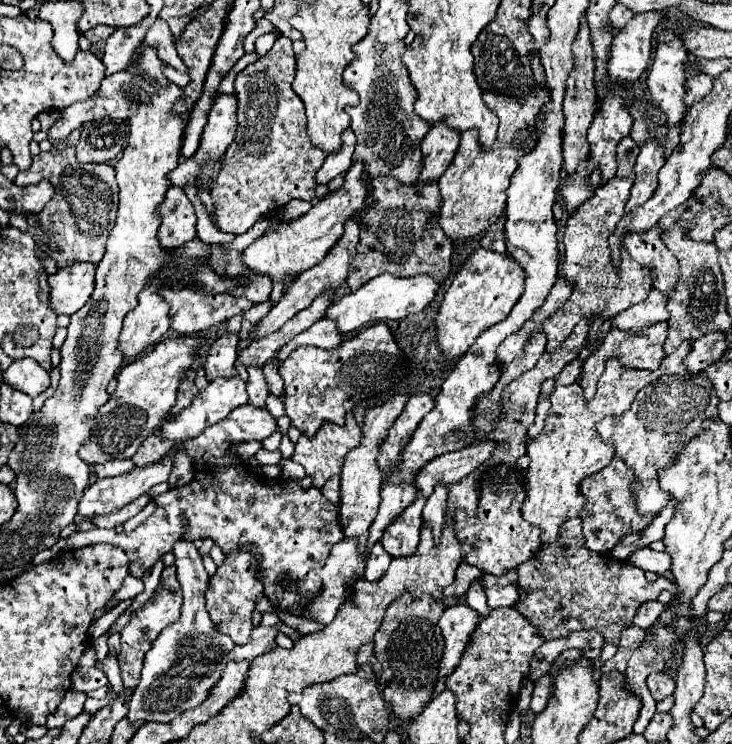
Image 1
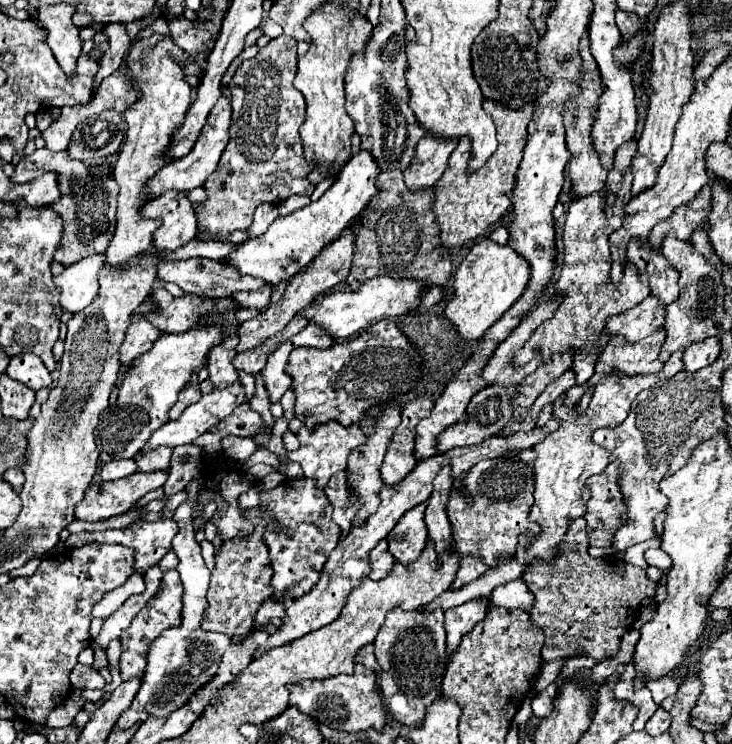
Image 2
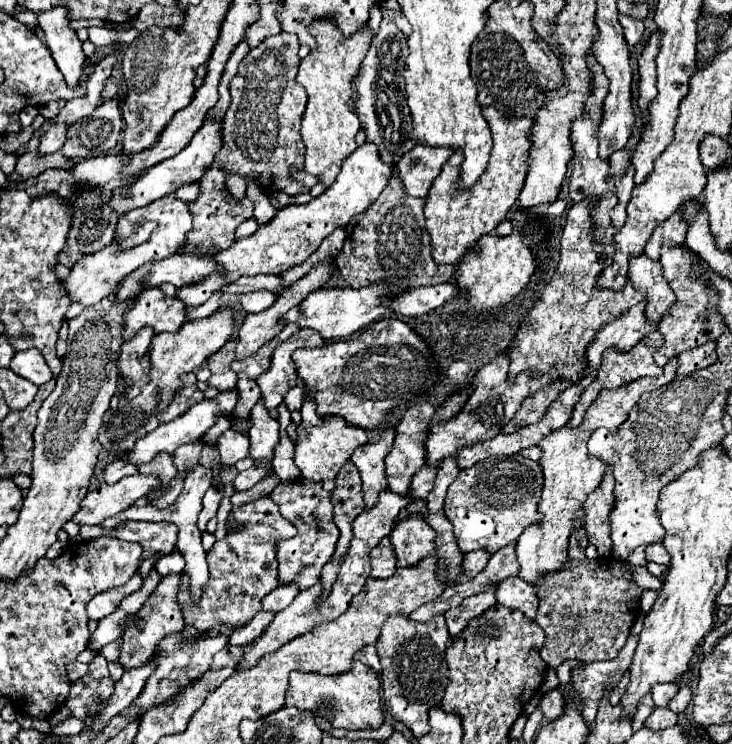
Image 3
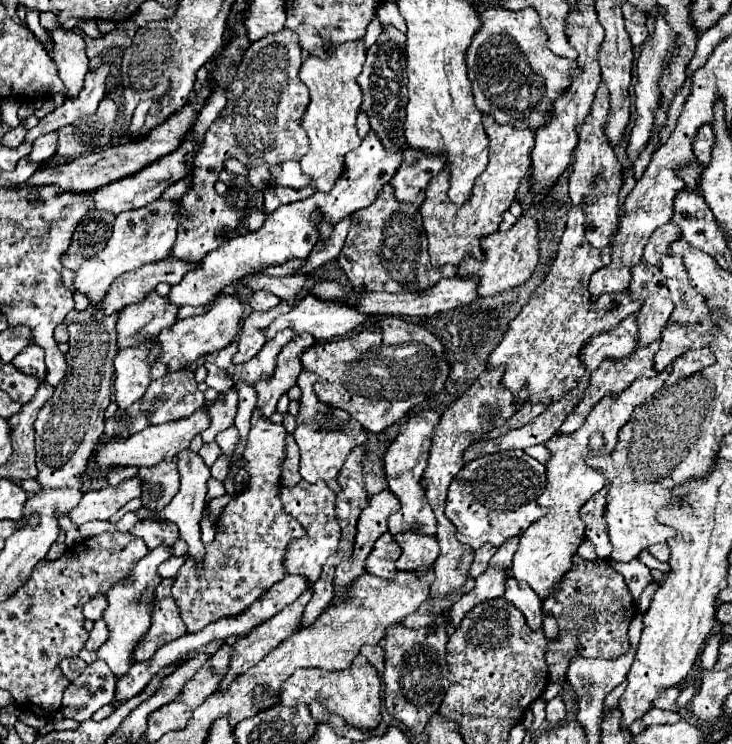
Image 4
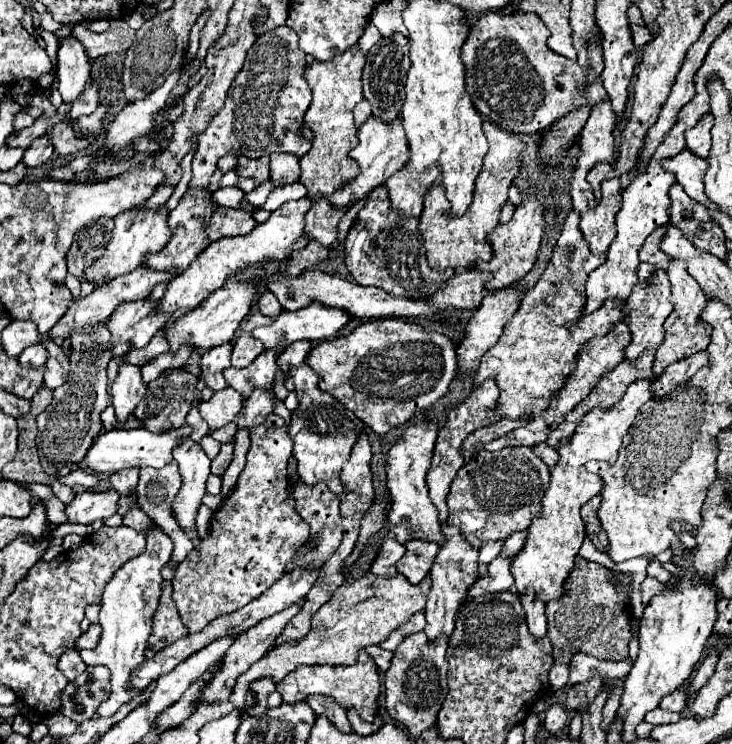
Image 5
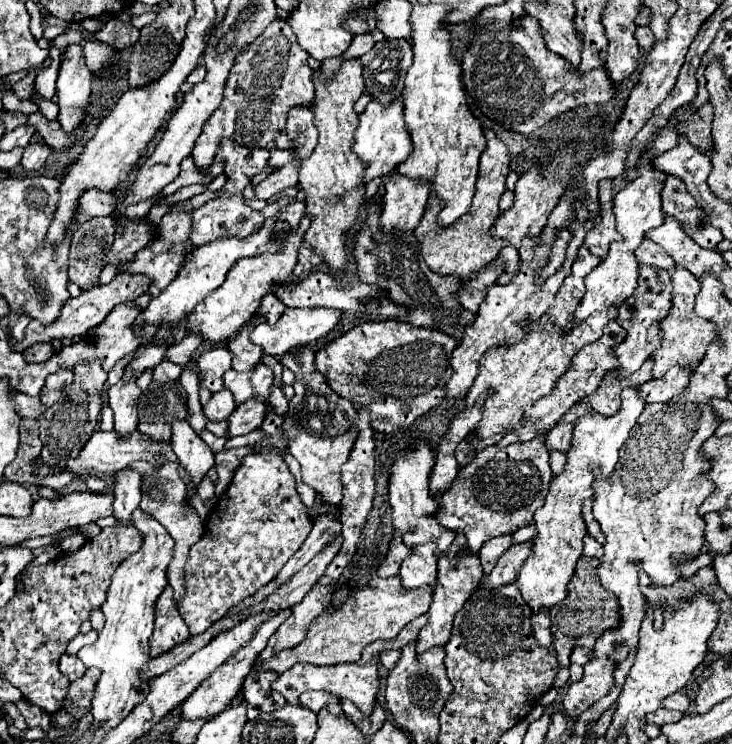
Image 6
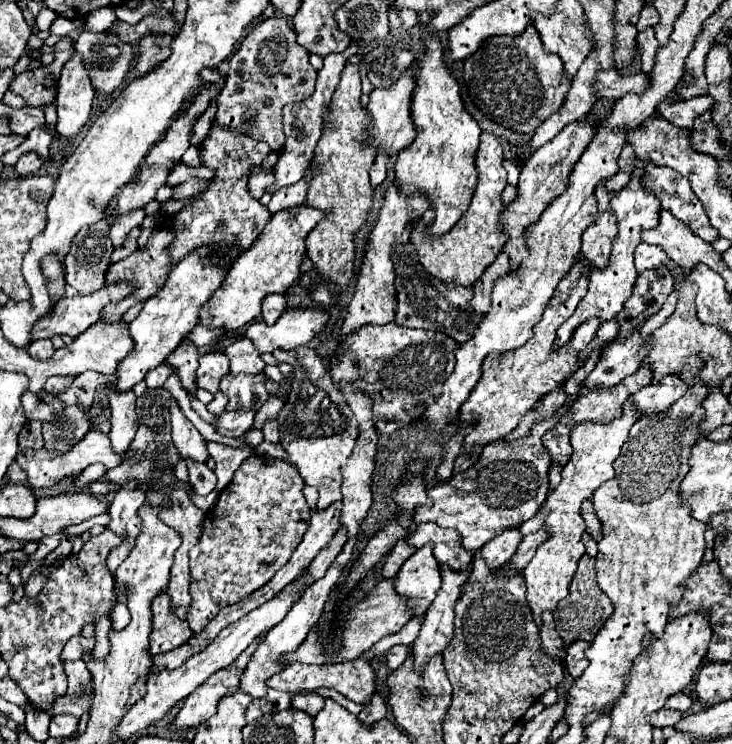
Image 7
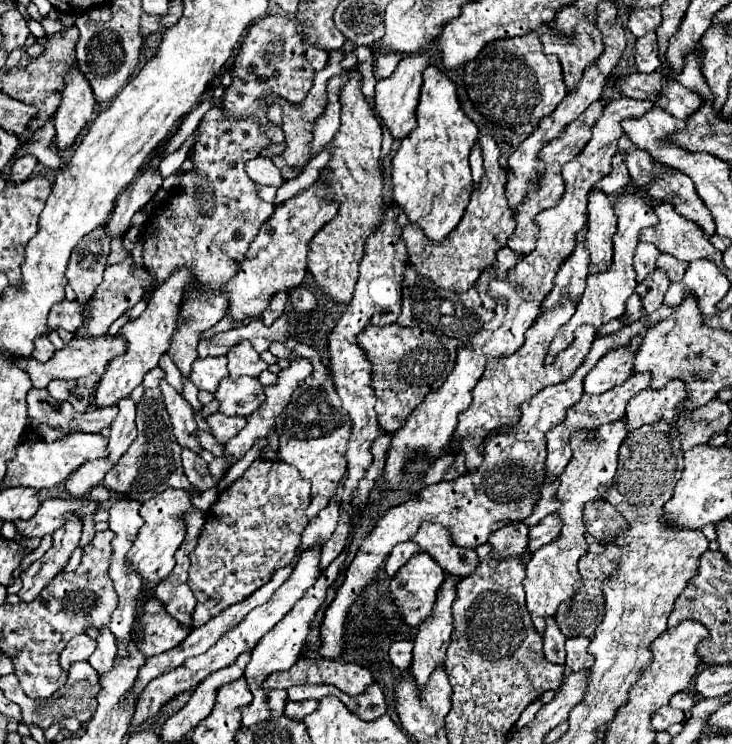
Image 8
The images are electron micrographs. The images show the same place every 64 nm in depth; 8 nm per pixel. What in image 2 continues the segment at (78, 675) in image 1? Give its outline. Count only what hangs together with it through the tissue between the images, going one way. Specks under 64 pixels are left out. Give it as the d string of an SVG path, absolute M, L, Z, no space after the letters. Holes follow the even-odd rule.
M76 664L70 676L70 682L72 682L72 688L84 688L84 690L100 690L106 686L104 676L96 668L82 666L82 664Z

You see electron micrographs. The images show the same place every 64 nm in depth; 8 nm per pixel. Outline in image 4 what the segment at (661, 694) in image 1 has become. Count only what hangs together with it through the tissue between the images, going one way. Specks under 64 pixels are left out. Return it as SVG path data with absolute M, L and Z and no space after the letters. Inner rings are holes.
M676 686L660 692L660 696L656 696L654 700L654 706L656 708L662 708L662 710L676 710L676 698L678 698L680 690Z

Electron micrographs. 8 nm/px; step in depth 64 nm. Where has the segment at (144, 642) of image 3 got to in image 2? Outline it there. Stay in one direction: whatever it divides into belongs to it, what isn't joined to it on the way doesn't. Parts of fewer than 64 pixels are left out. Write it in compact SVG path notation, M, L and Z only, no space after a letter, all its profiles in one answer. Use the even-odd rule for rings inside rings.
M168 570L160 582L158 592L154 594L154 598L150 598L150 602L134 616L132 624L128 630L122 632L120 642L122 642L122 656L120 656L120 676L122 680L132 680L132 678L140 678L144 674L146 668L146 654L150 644L160 636L162 630L172 628L176 624L180 624L180 610L182 610L182 584L180 584L180 576L176 570Z

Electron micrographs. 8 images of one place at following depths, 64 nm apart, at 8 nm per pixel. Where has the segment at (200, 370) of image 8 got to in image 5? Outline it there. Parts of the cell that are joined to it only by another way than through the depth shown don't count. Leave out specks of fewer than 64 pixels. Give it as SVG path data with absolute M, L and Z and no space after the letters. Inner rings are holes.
M222 344L220 348L208 350L200 360L204 382L214 392L224 390L228 386L222 372L230 366L230 354L232 354L232 344Z

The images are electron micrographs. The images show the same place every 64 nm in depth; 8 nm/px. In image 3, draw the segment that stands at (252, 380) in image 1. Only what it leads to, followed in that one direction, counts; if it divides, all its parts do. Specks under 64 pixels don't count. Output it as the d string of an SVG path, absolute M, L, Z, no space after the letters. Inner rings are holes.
M262 398L254 404L250 416L252 416L252 428L248 432L250 458L256 460L256 466L272 464L274 446L278 444L278 422L268 414Z

